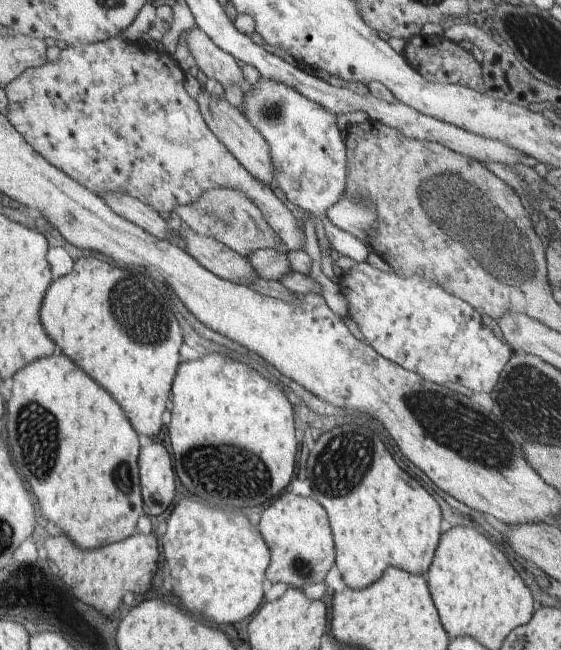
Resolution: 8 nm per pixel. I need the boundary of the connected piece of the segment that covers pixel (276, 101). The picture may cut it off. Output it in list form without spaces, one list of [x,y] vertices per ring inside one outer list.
[[[262,78],[255,85],[247,85],[244,90],[246,94],[238,109],[257,127],[260,136],[270,146],[268,152],[274,168],[274,185],[282,189],[297,210],[312,213],[314,219],[328,222],[326,210],[338,202],[338,196],[346,188],[346,176],[349,176],[349,164],[346,164],[349,158],[346,158],[344,140],[340,138],[337,116],[300,94],[296,88],[286,86],[284,82],[278,82],[274,78]]]

